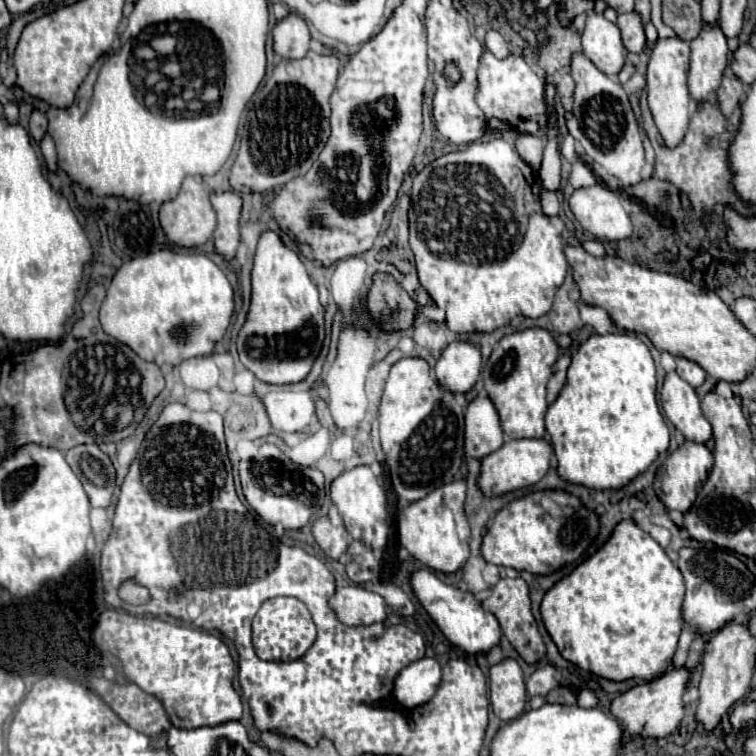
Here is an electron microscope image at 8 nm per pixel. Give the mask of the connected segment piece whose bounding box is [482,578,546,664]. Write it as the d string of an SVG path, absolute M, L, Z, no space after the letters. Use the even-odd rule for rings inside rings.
M522 578L498 580L498 584L492 588L492 596L488 600L484 600L482 606L484 606L484 610L492 612L498 618L498 624L500 624L504 636L510 638L510 644L526 660L526 664L534 664L534 662L538 662L540 656L544 656L546 648L544 648L542 636L538 632L536 620L534 620L532 610L530 610L530 590Z

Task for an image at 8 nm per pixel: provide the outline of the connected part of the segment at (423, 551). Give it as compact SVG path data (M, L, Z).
M452 482L436 488L428 496L410 502L398 510L398 535L401 546L404 546L416 560L436 572L456 572L470 556L470 526L464 516L462 504L466 496L466 482Z

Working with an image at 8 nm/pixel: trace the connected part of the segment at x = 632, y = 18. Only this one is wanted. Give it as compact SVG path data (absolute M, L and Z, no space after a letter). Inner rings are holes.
M636 12L620 14L616 24L622 32L622 42L624 42L626 50L636 52L636 54L642 52L646 46L646 34L644 34L644 22L642 22L640 14L636 14Z

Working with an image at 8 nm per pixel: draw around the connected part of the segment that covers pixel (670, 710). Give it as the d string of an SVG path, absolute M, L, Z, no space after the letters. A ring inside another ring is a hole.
M684 668L666 672L662 678L644 682L634 686L632 690L620 694L614 698L610 706L610 714L624 726L624 732L630 738L664 738L670 732L676 730L684 716L684 704L682 704L682 694L686 690L688 682L688 672Z

